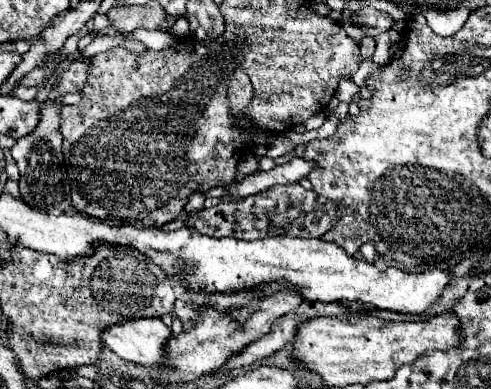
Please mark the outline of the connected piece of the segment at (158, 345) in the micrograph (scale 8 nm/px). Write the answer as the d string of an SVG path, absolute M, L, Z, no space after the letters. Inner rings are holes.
M146 317L106 327L102 331L102 341L124 361L158 369L162 367L164 343L170 335L172 331L162 323L162 319Z

